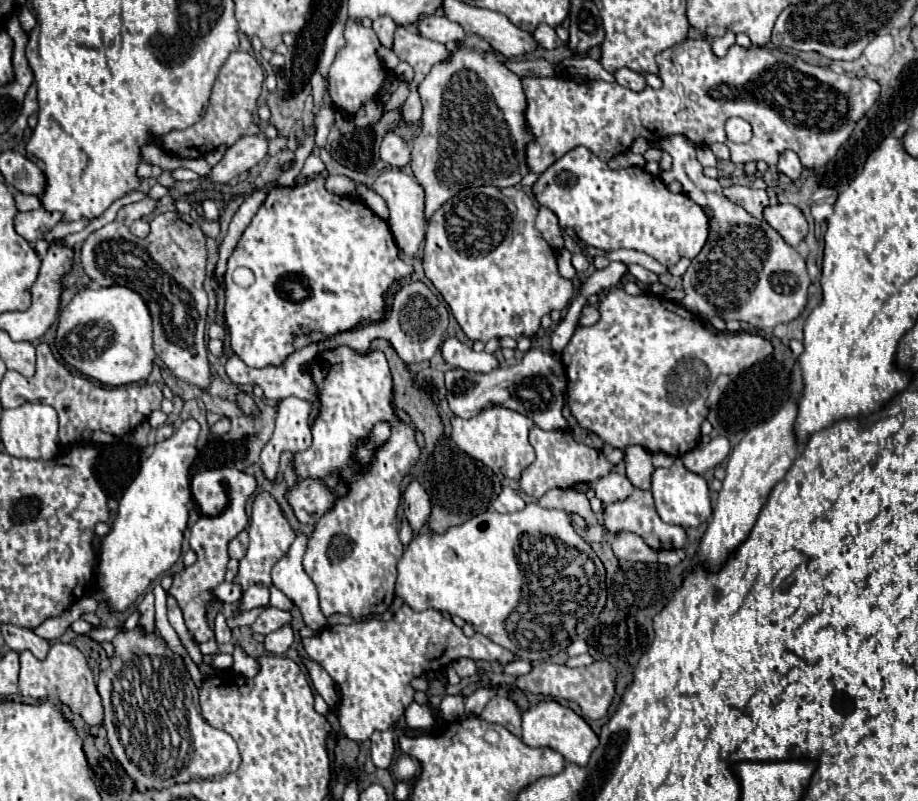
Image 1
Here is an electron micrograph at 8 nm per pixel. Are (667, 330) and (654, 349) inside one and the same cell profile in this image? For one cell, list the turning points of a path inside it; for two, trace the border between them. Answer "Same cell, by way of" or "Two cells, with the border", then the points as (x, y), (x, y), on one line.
Same cell, by way of (660, 333)

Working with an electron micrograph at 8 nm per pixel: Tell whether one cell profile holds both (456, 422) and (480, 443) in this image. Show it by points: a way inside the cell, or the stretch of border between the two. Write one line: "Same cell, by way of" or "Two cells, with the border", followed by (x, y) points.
Same cell, by way of (465, 441)

